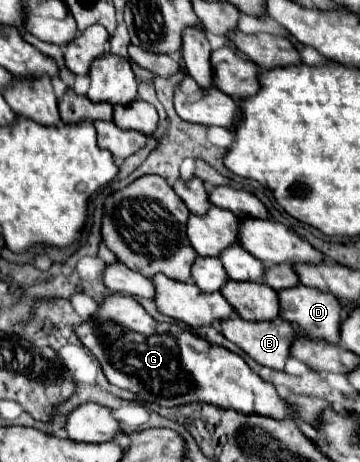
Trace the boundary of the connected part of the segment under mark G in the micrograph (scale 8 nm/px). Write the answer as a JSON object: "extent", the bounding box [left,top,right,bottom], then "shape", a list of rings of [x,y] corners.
{"extent":[74,296,294,418],"shape":[[[106,296],[98,312],[74,326],[74,332],[100,362],[108,382],[138,394],[146,404],[170,408],[188,402],[208,402],[242,414],[272,418],[288,418],[294,414],[294,410],[276,394],[276,388],[254,374],[242,356],[224,346],[210,344],[178,324],[156,322],[130,296]]]}

